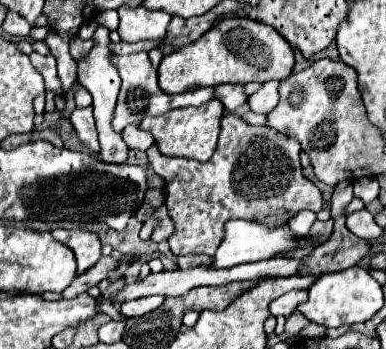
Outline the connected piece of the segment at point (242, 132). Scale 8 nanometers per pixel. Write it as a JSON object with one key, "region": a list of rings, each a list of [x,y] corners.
{"region":[[[236,115],[222,117],[222,129],[218,147],[210,161],[190,161],[180,157],[166,157],[152,145],[148,151],[148,159],[152,169],[166,183],[166,207],[170,217],[174,219],[176,231],[168,239],[174,255],[214,255],[218,245],[224,239],[224,225],[230,219],[248,219],[248,221],[263,221],[268,216],[280,218],[280,222],[288,222],[298,211],[320,211],[322,209],[322,193],[320,189],[308,181],[302,173],[300,165],[300,143],[292,137],[286,137],[270,127],[252,127],[246,125]]]}

